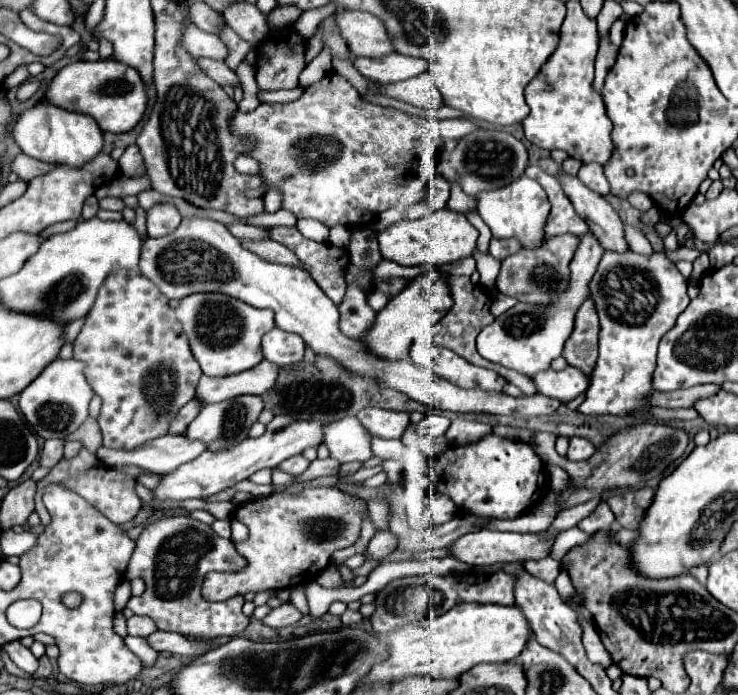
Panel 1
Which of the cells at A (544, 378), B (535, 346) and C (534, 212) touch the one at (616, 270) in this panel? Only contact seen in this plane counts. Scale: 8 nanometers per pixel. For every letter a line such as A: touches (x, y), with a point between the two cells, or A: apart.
A: touches (588, 384)
B: touches (594, 273)
C: apart

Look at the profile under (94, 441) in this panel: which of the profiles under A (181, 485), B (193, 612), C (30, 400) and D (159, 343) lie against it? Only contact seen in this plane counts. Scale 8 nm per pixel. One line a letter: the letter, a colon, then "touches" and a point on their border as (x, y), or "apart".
A: apart
B: apart
C: touches (77, 428)
D: touches (100, 431)

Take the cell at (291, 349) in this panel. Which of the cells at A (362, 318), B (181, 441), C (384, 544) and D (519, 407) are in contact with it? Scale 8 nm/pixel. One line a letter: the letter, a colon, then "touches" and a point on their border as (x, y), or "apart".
A: apart
B: apart
C: apart
D: touches (293, 333)

